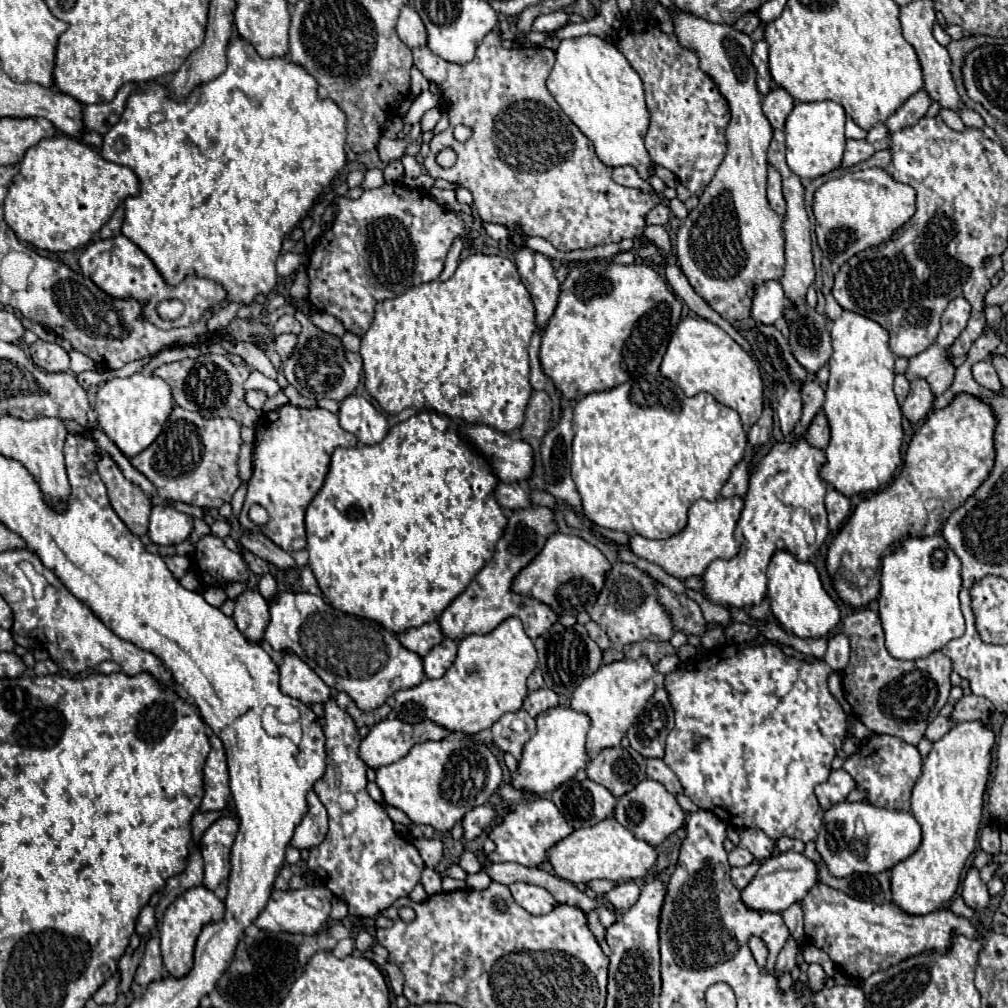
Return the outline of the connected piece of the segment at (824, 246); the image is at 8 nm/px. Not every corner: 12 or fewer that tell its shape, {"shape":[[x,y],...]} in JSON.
{"shape":[[883,168],[815,192],[815,234],[841,266],[915,214],[915,192]]}

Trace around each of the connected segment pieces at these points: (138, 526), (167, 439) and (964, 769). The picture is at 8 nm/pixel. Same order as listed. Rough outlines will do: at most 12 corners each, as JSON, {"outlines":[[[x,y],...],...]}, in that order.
{"outlines":[[[109,454],[97,470],[117,516],[145,536],[151,500],[125,480]],[[175,406],[131,464],[159,496],[219,508],[241,424]],[[983,720],[933,742],[911,812],[915,854],[893,902],[929,914],[977,844],[995,734]]]}

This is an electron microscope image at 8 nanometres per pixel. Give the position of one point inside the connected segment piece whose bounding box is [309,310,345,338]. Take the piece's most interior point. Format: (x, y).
(325, 321)

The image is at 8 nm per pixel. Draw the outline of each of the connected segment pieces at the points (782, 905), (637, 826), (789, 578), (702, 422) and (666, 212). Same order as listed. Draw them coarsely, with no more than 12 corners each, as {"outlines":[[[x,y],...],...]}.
{"outlines":[[[799,852],[761,862],[741,898],[753,910],[783,912],[817,882]],[[661,782],[619,798],[615,818],[651,846],[685,824]],[[773,554],[775,620],[799,638],[827,636],[839,608],[811,562]],[[661,374],[583,396],[597,526],[669,538],[743,460],[739,414]],[[659,204],[647,214],[647,224],[667,226],[669,206]]]}

